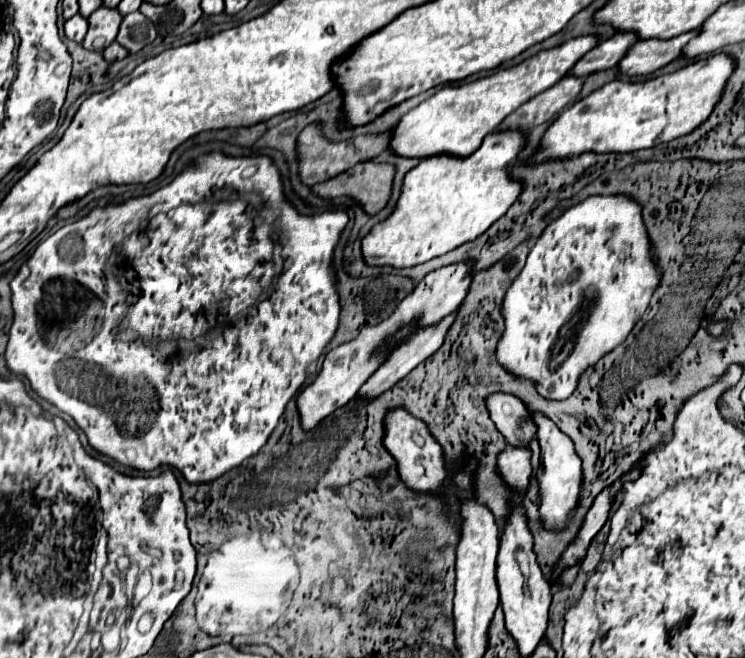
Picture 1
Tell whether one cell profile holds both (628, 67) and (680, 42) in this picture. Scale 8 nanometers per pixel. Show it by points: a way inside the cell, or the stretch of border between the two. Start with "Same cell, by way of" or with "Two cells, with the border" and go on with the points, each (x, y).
Same cell, by way of (654, 63)

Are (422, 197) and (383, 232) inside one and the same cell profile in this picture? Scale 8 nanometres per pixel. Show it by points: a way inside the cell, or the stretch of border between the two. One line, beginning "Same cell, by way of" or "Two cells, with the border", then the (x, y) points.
Same cell, by way of (406, 220)

